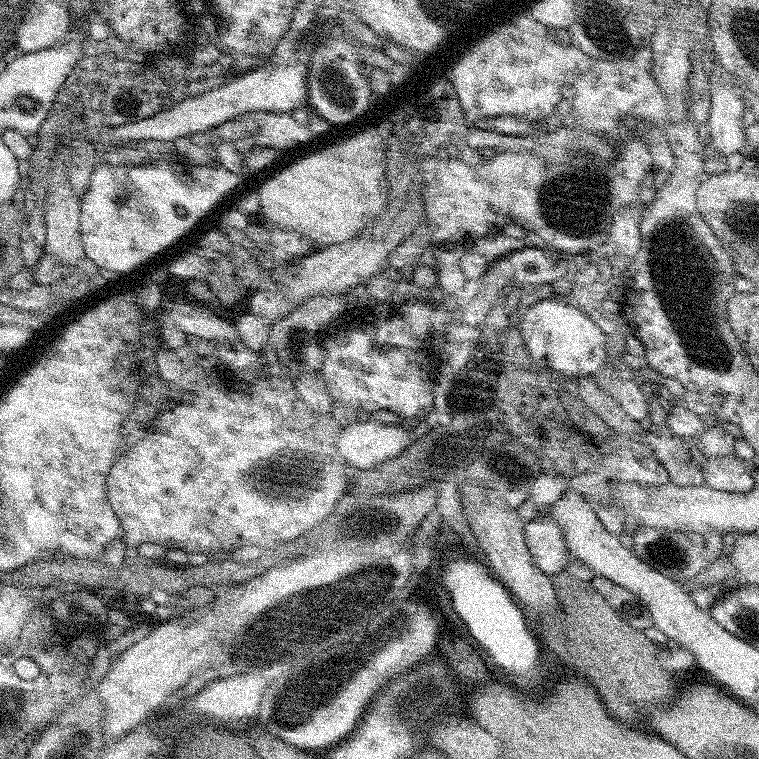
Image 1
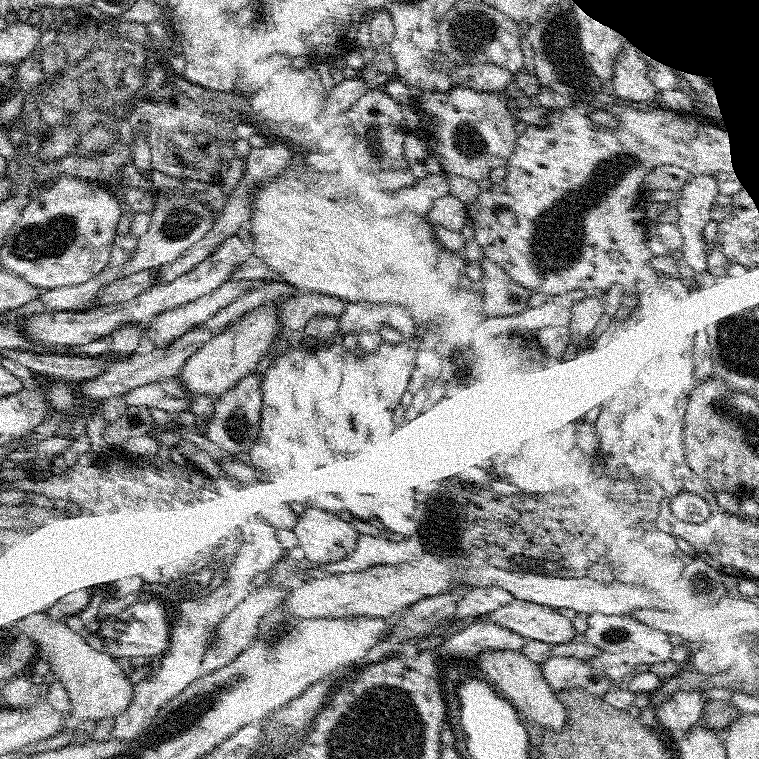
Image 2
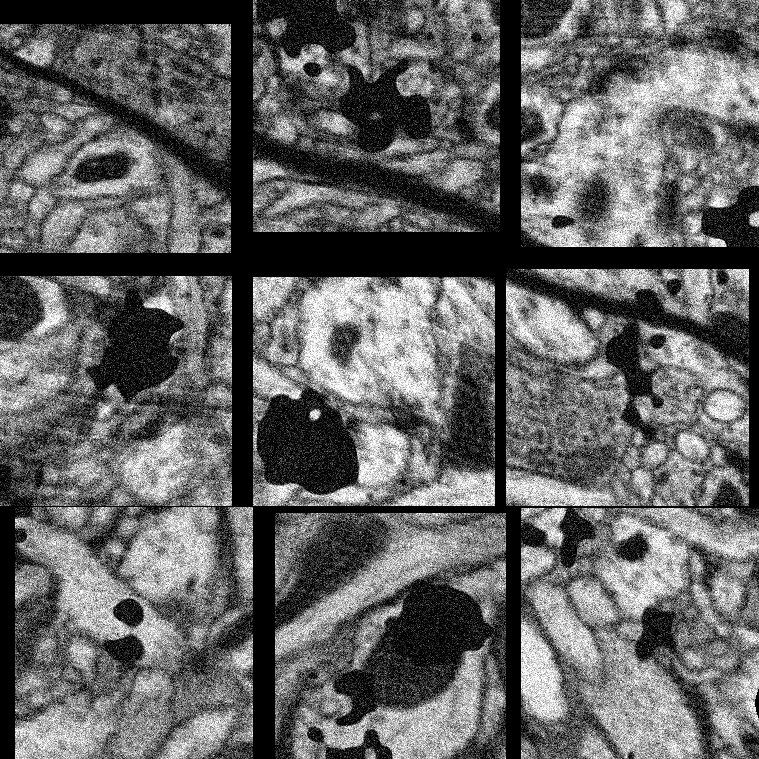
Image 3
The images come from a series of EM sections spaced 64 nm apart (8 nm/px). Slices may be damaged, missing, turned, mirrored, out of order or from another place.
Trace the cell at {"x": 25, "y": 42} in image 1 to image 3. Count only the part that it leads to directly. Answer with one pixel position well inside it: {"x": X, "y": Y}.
{"x": 37, "y": 55}

